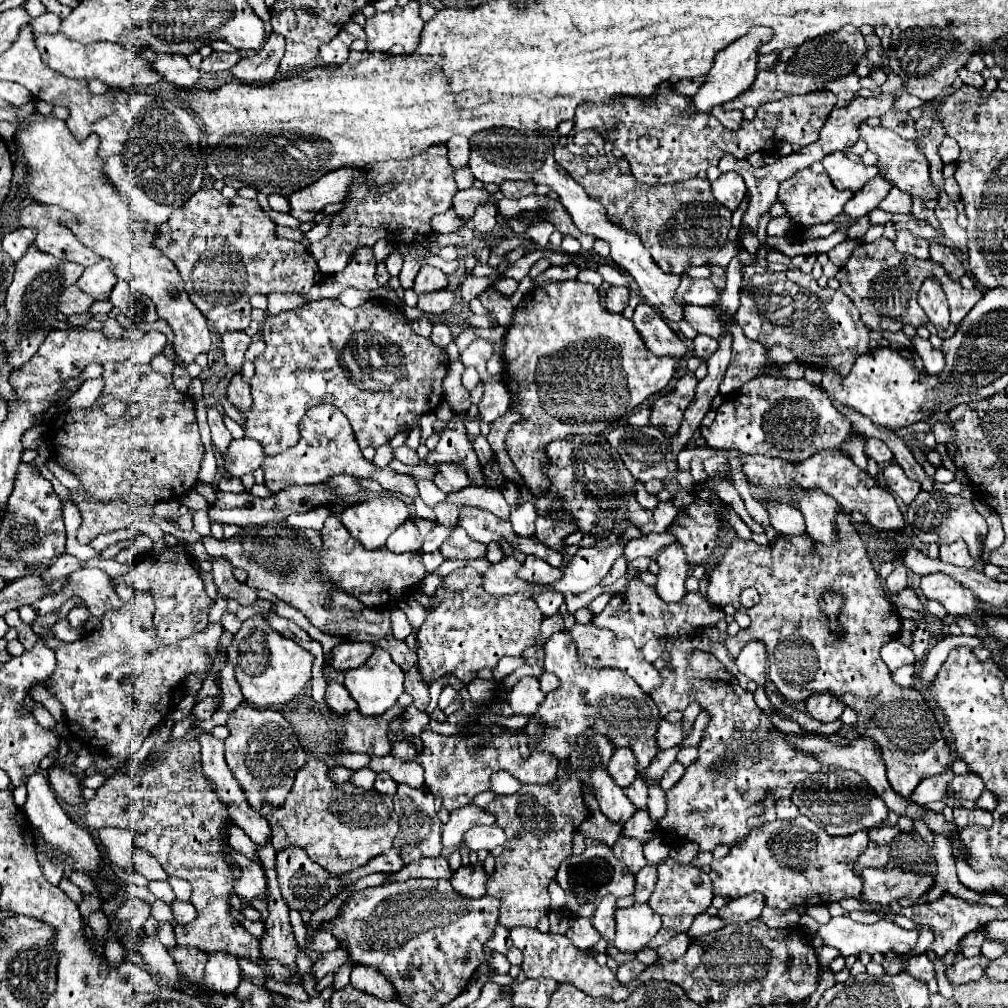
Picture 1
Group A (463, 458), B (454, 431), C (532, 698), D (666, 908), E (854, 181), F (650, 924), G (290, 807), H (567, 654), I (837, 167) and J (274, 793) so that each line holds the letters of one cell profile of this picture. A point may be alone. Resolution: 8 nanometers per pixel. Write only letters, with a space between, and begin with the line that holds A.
A B
C
D
E I
F
G
H
J

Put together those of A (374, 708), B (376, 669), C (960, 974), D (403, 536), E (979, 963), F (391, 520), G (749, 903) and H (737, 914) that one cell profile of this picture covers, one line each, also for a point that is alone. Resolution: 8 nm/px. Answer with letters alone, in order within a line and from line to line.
A B
C E
D
F
G H

